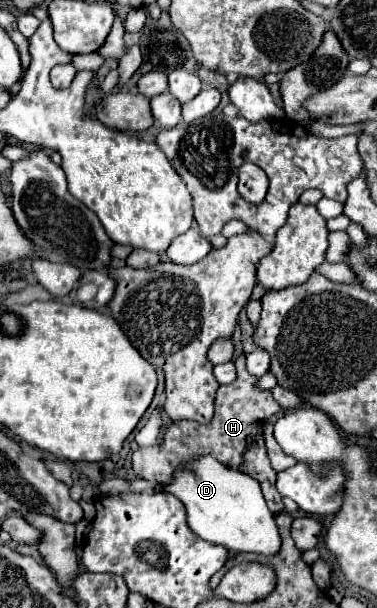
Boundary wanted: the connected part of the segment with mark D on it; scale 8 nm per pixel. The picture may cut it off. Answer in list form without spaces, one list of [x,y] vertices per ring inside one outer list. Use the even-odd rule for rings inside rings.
[[[199,455],[193,461],[181,463],[173,471],[171,483],[163,483],[161,489],[185,505],[187,525],[201,539],[233,551],[263,555],[279,551],[281,537],[273,521],[273,513],[265,505],[259,483],[253,477],[219,463],[215,457]]]

